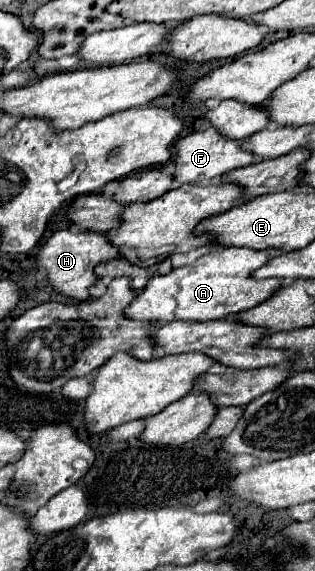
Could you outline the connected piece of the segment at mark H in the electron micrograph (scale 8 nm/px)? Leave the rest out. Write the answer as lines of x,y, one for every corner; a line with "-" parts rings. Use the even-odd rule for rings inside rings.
62,229
56,231
36,253
36,267
46,271
46,279
48,285
64,295
64,297
74,297
78,301
84,301
90,297
88,287
94,285
98,281
98,277
94,275
94,267
102,261
110,261
110,259
118,259
120,253
114,245
110,245
108,235
102,233
90,233
90,231
76,231
76,229

